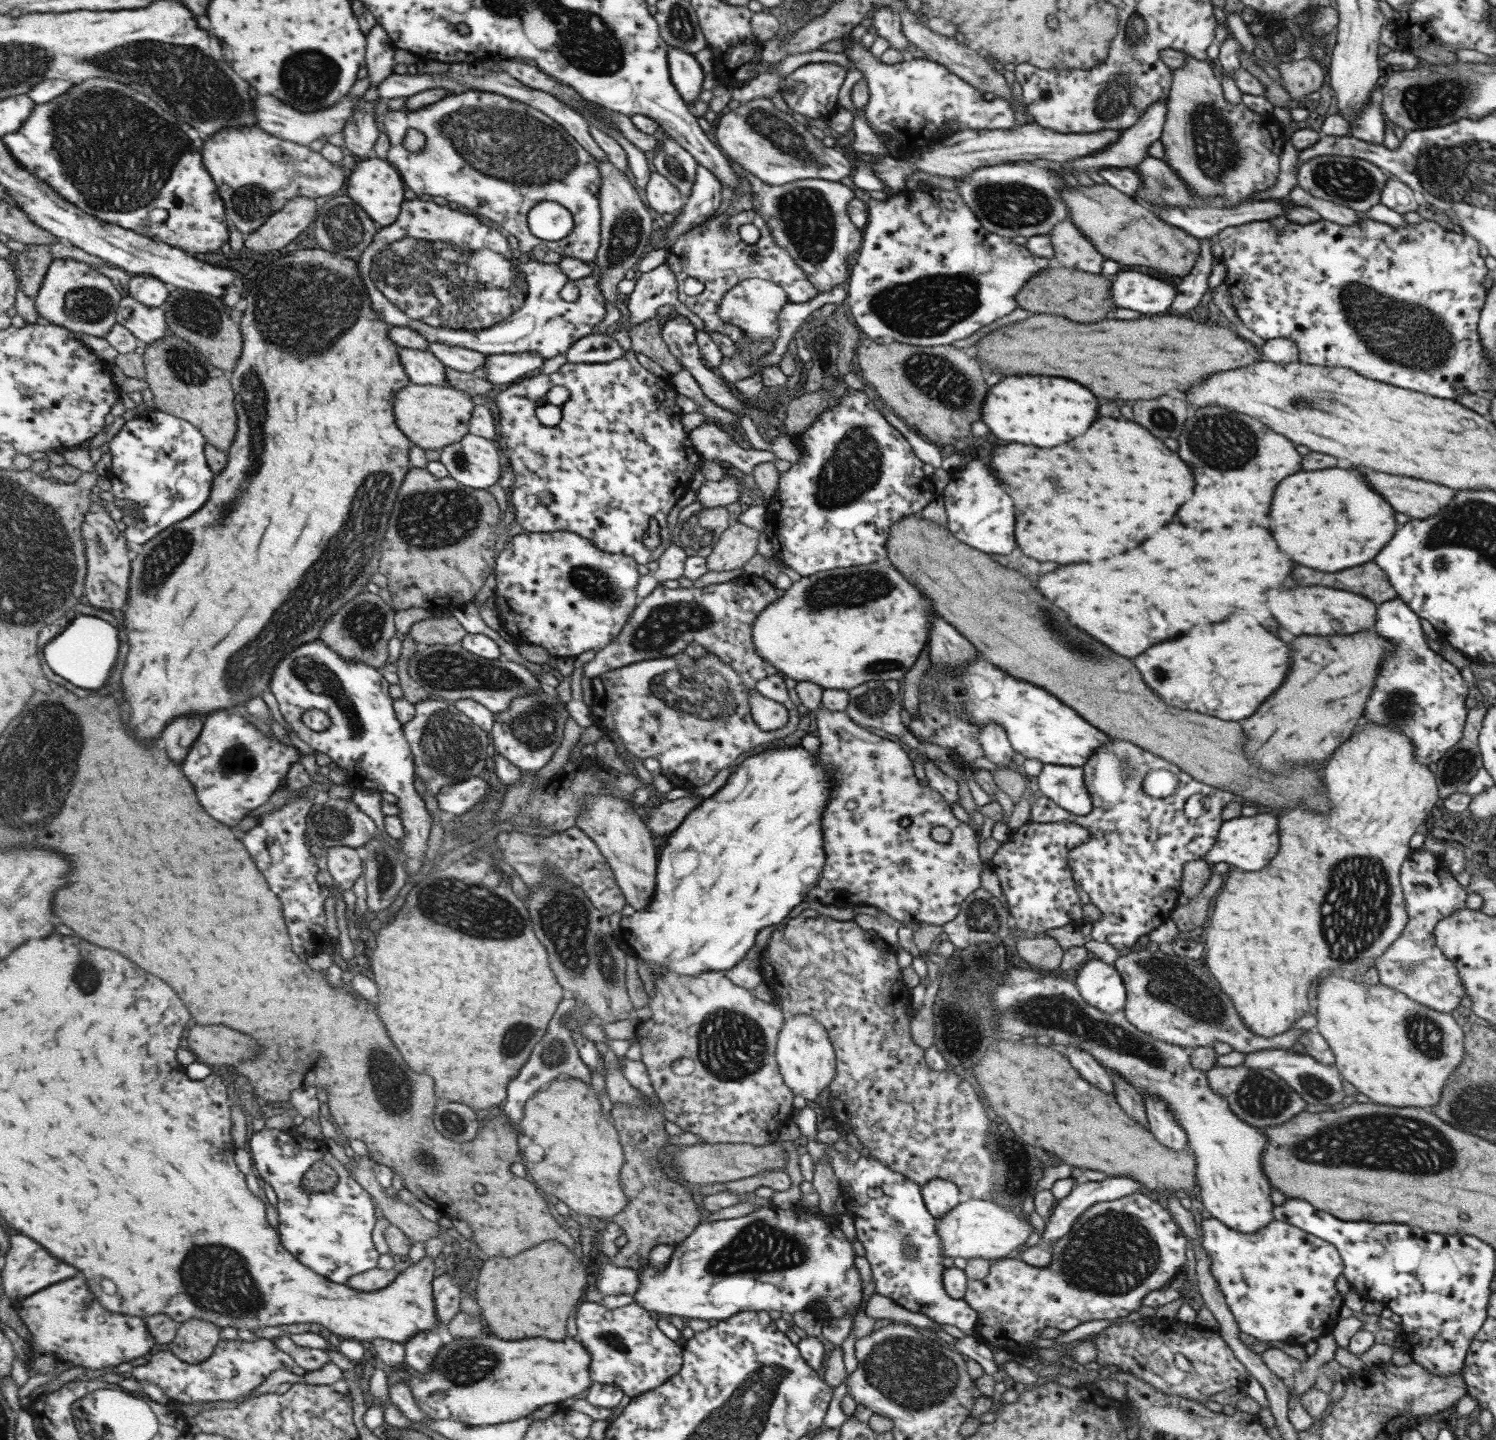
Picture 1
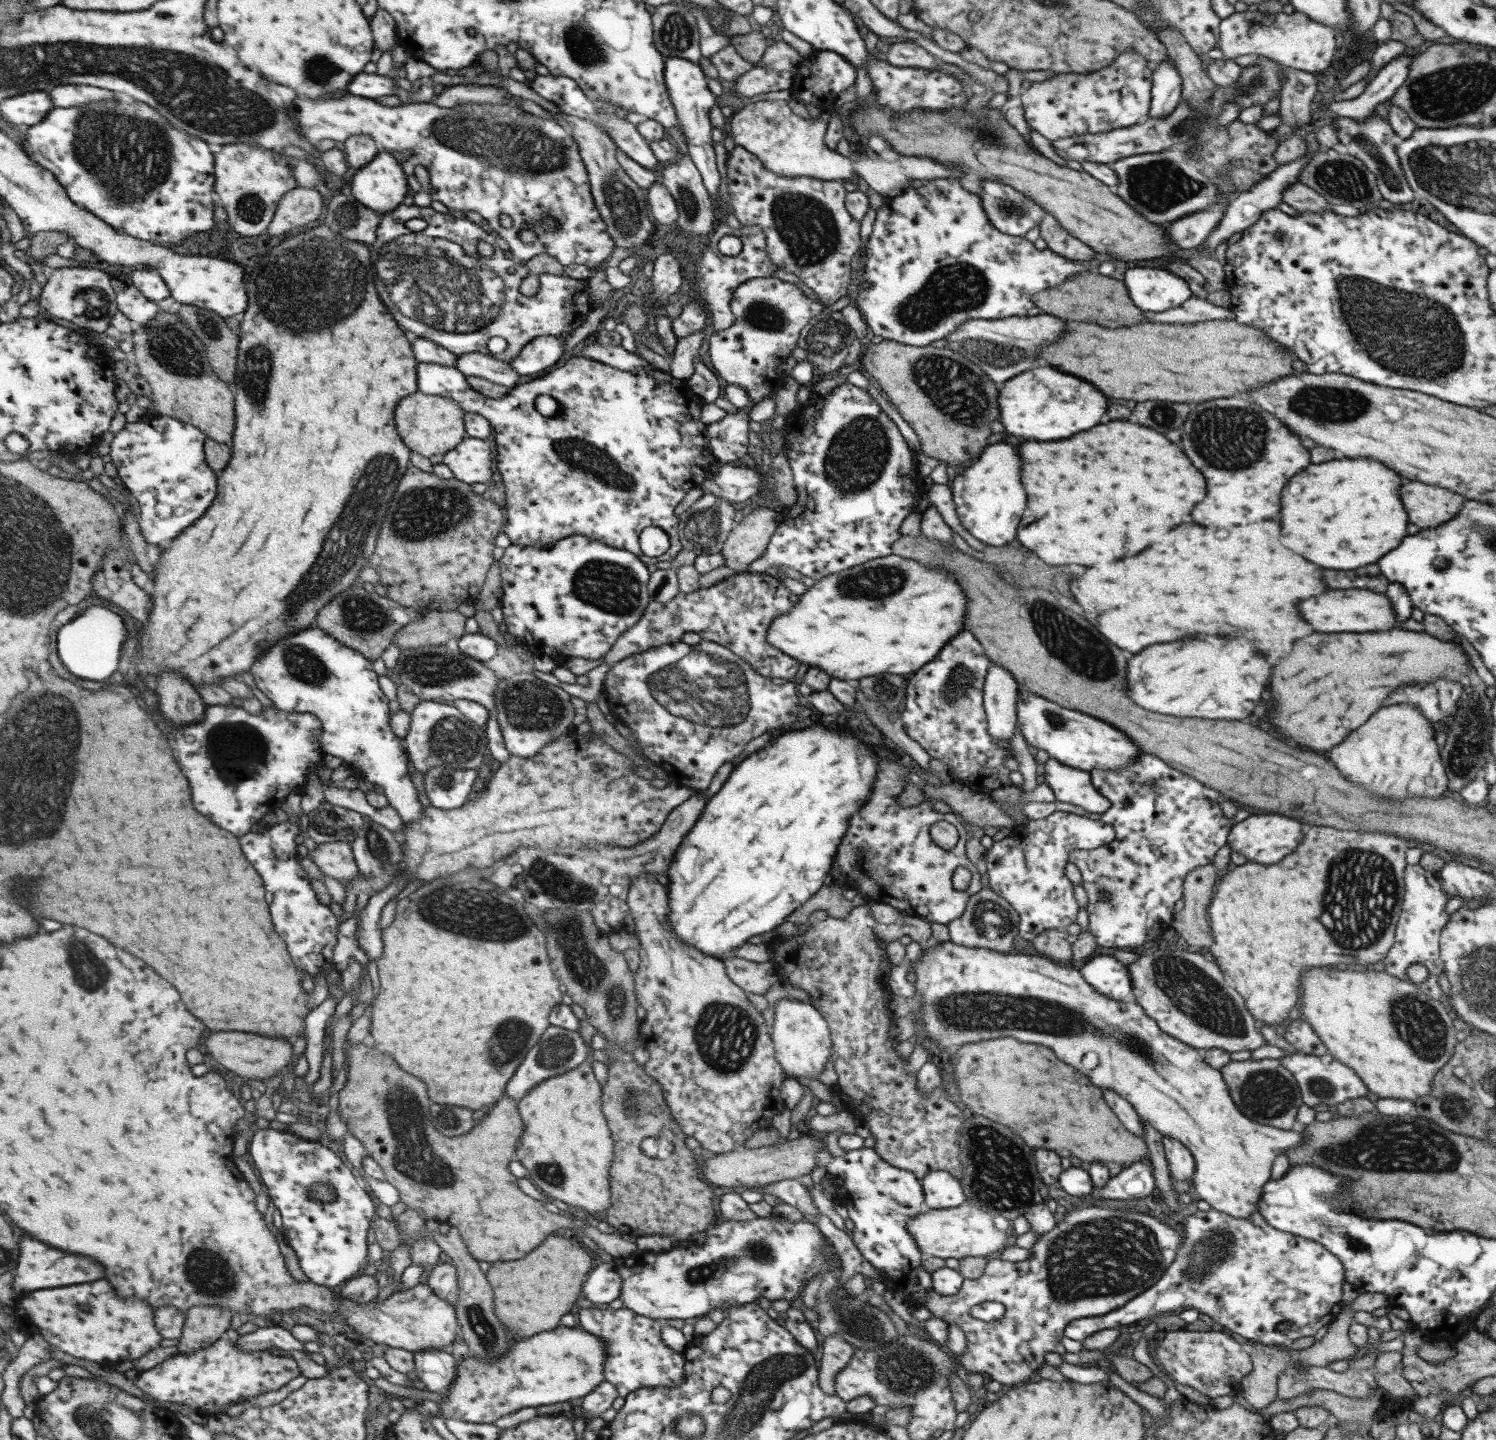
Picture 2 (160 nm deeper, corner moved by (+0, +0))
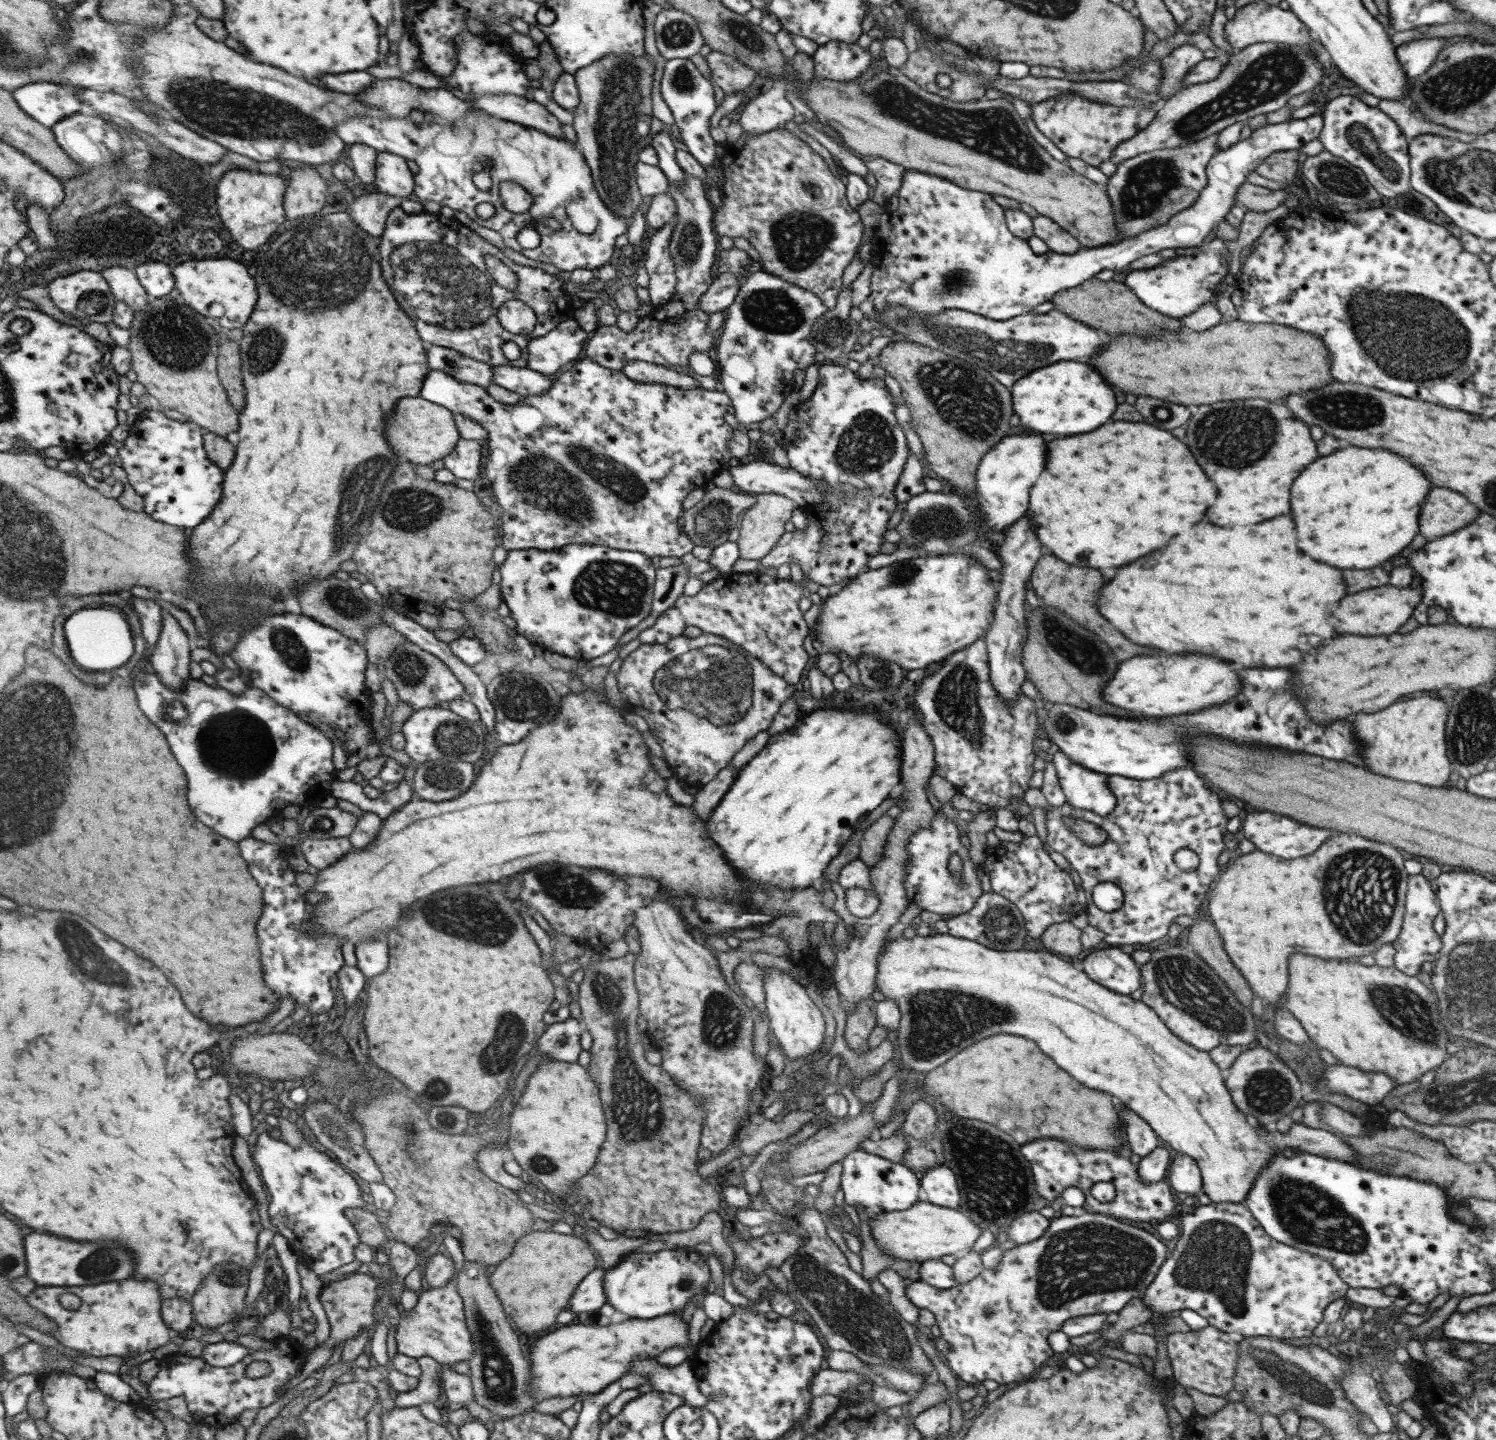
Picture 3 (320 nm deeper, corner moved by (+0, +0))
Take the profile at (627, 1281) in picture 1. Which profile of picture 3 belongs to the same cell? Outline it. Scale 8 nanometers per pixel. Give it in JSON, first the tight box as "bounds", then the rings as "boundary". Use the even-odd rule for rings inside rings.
{"bounds":[569,1267,605,1316],"boundary":[[[597,1267],[593,1272],[587,1274],[575,1288],[575,1294],[571,1296],[571,1302],[569,1302],[569,1310],[575,1312],[575,1316],[580,1312],[593,1315],[605,1304],[602,1285],[603,1273],[604,1269]]]}

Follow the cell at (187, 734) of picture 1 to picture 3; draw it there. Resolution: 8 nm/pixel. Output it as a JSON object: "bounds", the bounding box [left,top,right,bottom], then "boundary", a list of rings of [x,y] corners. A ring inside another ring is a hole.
{"bounds":[151,614,191,691],"boundary":[[[171,614],[164,615],[162,636],[158,640],[151,664],[163,684],[175,691],[187,689],[191,678],[191,644],[187,632]]]}

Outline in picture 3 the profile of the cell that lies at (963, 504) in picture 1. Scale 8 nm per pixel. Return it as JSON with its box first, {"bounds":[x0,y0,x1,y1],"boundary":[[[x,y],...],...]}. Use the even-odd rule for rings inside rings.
{"bounds":[972,434,1053,532],"boundary":[[[1043,434],[1005,436],[999,444],[995,444],[995,446],[989,450],[989,454],[984,454],[981,457],[975,471],[974,487],[976,494],[972,500],[978,503],[974,509],[984,515],[981,520],[984,520],[985,526],[991,528],[993,532],[1005,532],[1007,526],[1009,526],[1011,522],[1015,522],[1019,516],[1023,516],[1023,512],[1027,510],[1029,488],[1031,488],[1033,482],[1039,478],[1039,474],[1043,472],[1043,466],[1045,466],[1045,444],[1047,444],[1047,438],[1053,438],[1053,436],[1043,436]]]}

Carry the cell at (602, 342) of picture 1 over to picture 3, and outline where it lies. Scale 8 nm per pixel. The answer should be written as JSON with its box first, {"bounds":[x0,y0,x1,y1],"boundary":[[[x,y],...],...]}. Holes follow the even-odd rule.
{"bounds":[620,360,698,390],"boundary":[[[639,360],[626,362],[620,371],[625,377],[637,383],[661,383],[684,390],[698,388],[698,382],[688,375]]]}

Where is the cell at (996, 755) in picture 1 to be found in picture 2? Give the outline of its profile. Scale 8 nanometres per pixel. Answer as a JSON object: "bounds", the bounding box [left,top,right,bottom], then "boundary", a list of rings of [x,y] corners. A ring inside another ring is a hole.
{"bounds":[982,665,1018,741],"boundary":[[[1001,665],[986,670],[982,686],[982,705],[988,735],[995,741],[1009,741],[1017,722],[1018,687],[1011,671]]]}

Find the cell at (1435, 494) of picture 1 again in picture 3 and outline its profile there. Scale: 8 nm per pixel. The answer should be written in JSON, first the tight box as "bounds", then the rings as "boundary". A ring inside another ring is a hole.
{"bounds":[1419,488,1479,540],"boundary":[[[1431,488],[1419,514],[1419,532],[1425,540],[1451,534],[1469,525],[1479,516],[1479,510],[1461,494],[1447,488]]]}

